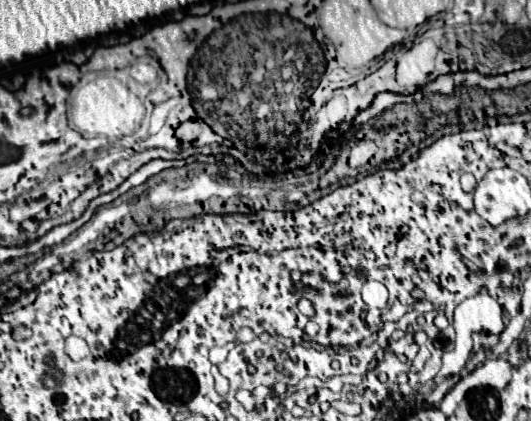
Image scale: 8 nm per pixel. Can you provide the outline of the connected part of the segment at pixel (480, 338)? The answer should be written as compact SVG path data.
M483 332L474 333L472 337L474 342L473 352L479 351L482 346L491 347L491 345L495 345L495 343L498 341L498 337L495 335Z

